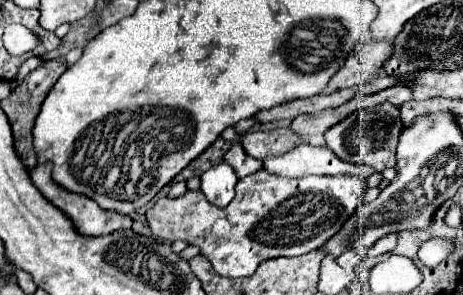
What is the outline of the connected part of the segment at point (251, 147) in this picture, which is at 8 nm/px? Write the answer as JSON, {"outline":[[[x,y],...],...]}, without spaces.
{"outline":[[[227,128],[221,136],[227,142],[241,144],[243,150],[257,160],[263,160],[265,156],[285,154],[287,150],[291,150],[291,146],[299,144],[299,138],[295,138],[295,134],[291,134],[291,130],[285,128],[277,128],[271,132],[245,132],[245,134],[235,132],[235,128]]]}

